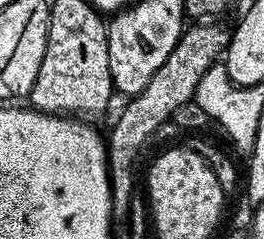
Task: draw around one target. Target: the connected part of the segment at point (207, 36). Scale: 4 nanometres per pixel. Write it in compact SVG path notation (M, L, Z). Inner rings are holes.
M200 21L183 30L181 39L177 41L176 47L172 49L172 54L168 55L162 67L156 71L152 79L149 80L148 86L144 91L131 98L119 115L109 137L107 144L107 171L110 183L110 198L114 204L114 217L120 219L130 209L130 200L134 197L134 163L142 147L145 145L148 137L154 134L166 121L167 123L173 118L174 113L184 103L193 100L199 81L202 79L208 67L215 65L225 54L225 49L230 43L232 36L231 28L220 23L221 21Z

